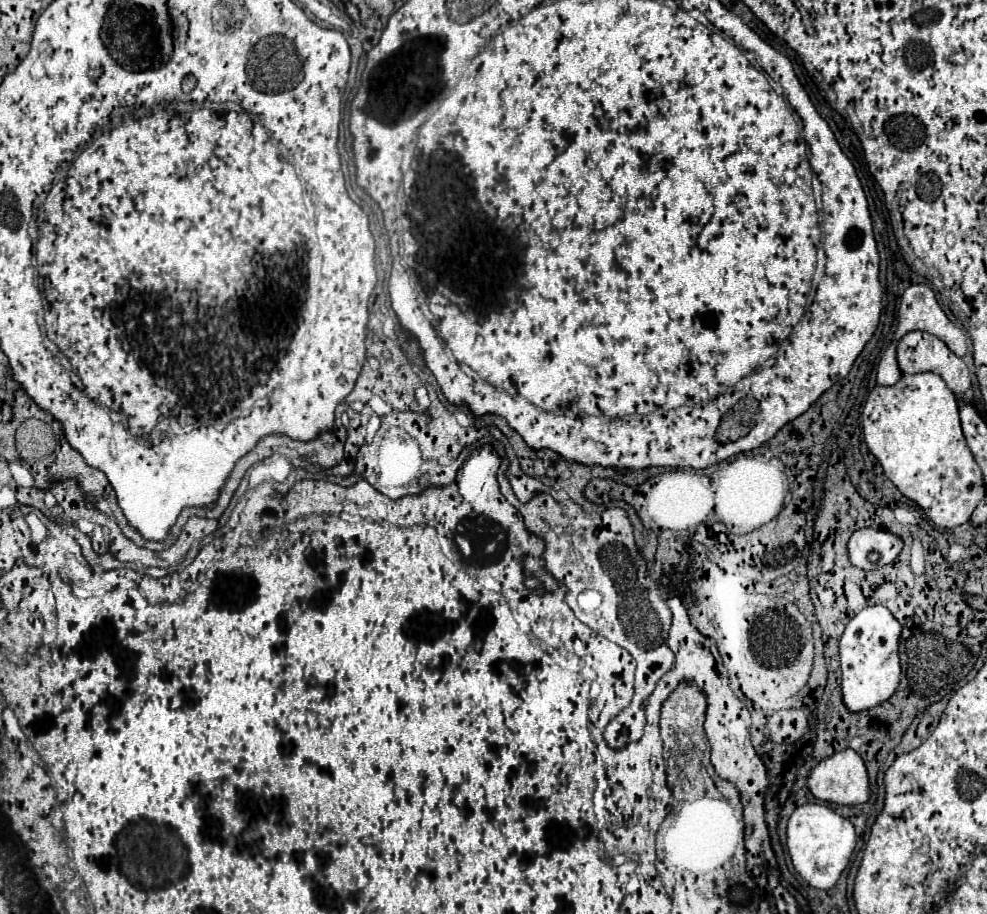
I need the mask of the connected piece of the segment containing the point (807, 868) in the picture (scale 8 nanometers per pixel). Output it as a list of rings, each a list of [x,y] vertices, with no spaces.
[[[809,802],[799,806],[789,818],[786,834],[787,848],[795,870],[809,886],[821,890],[835,886],[841,872],[847,868],[849,856],[857,844],[853,824],[847,818],[839,816],[830,804],[823,802]]]

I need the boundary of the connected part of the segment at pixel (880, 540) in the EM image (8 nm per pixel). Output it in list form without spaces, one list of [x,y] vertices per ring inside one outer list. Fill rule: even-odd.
[[[861,528],[849,540],[849,558],[861,570],[877,570],[891,564],[903,550],[903,540],[887,530]]]

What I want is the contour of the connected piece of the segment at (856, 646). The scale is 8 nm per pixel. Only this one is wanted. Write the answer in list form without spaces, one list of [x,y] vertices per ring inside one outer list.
[[[867,606],[847,624],[839,642],[839,654],[841,654],[843,702],[851,712],[863,712],[885,702],[899,686],[901,630],[903,624],[885,606]]]

